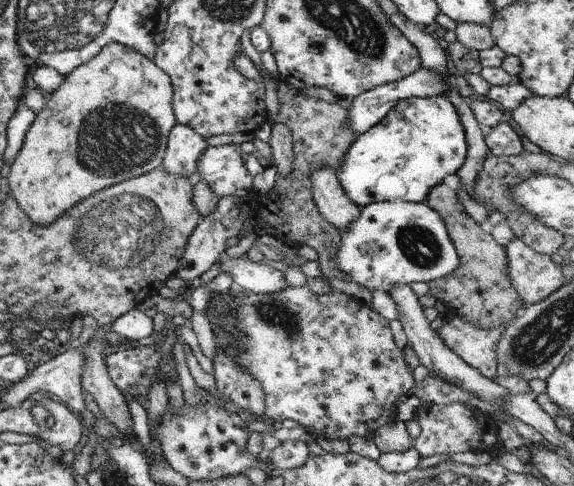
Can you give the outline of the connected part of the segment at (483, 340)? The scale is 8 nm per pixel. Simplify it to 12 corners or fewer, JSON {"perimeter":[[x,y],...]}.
{"perimeter":[[448,313],[441,341],[493,379],[508,326],[487,329]]}

